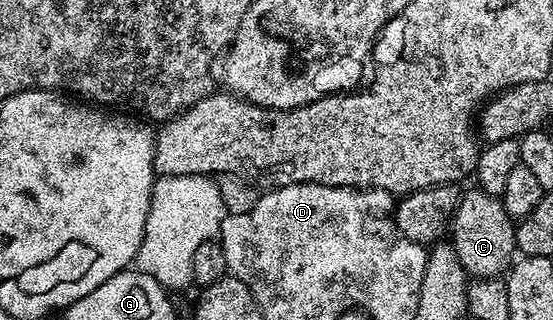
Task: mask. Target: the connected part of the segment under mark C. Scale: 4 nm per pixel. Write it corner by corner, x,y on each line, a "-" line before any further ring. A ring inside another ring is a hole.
479,188
472,189
462,193
461,202
453,213
451,241
466,274
474,279
495,278
508,271
518,253
515,222
507,216
500,198
487,196
487,192

